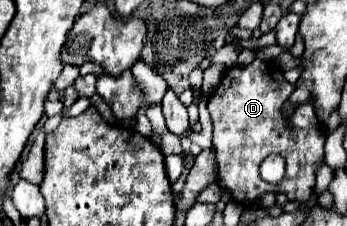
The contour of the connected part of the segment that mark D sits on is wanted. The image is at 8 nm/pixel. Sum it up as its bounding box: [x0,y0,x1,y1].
[209,60,325,202]

